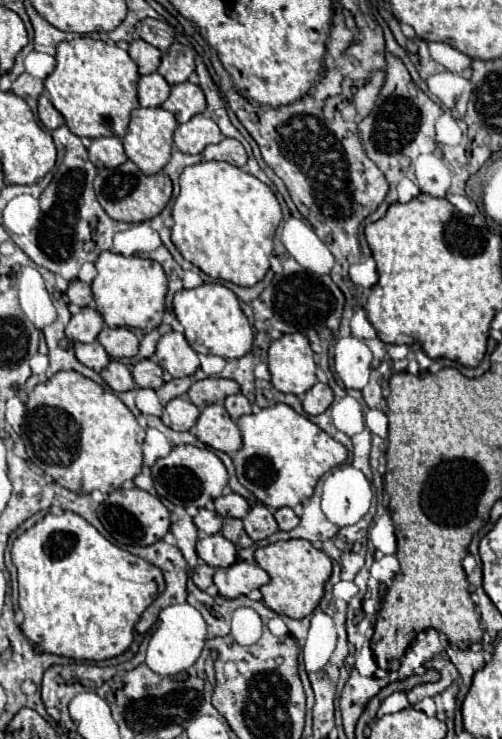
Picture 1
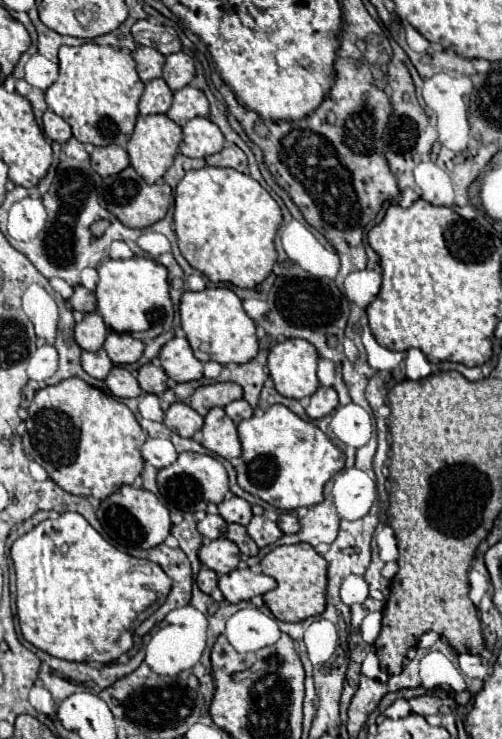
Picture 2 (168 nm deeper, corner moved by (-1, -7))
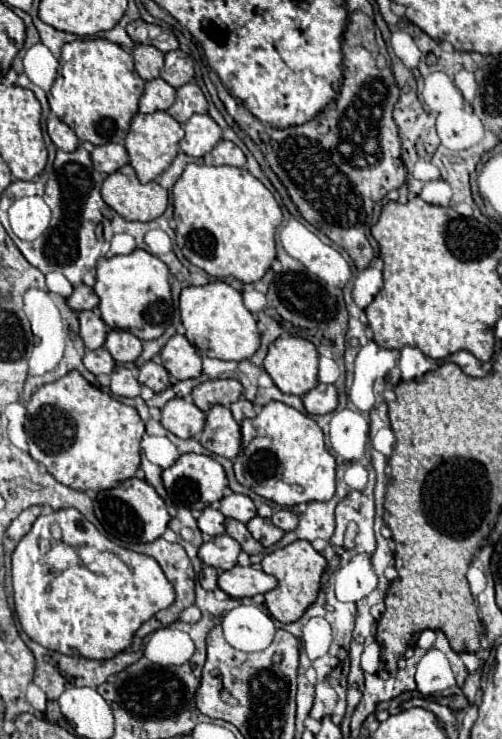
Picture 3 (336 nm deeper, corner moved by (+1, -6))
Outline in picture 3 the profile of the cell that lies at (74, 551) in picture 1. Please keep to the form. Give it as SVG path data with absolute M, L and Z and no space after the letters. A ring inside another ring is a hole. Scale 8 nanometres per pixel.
M72 507L54 511L52 515L40 515L34 521L32 529L22 537L22 541L16 545L16 549L12 553L12 579L14 579L14 607L16 607L16 615L18 615L18 621L20 621L22 629L24 629L24 633L32 641L40 643L42 647L58 651L58 653L64 653L64 655L72 655L72 657L86 657L86 659L112 659L112 657L116 657L120 651L130 647L134 633L138 631L138 627L144 621L148 621L154 613L158 613L160 609L166 609L166 607L170 607L174 603L174 587L168 581L168 577L164 575L164 571L160 569L160 565L152 557L136 553L136 551L130 551L130 549L124 549L124 547L112 543L78 509L72 509ZM52 523L58 523L58 527L62 531L62 535L58 539L50 531Z

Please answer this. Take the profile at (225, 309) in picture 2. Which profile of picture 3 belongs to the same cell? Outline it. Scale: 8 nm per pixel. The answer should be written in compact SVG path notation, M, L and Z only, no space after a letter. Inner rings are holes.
M224 281L206 283L202 287L184 287L180 293L180 317L186 327L186 339L196 347L200 357L244 361L250 359L260 347L256 319L244 307L242 293Z

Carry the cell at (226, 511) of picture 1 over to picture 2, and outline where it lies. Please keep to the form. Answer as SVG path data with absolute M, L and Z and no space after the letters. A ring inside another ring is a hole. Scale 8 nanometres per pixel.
M232 496L232 498L228 498L228 500L222 500L222 502L218 504L218 510L220 510L220 516L222 516L228 524L230 524L230 522L236 522L236 524L246 526L246 524L250 522L250 518L252 518L252 506L250 506L246 500L238 498L238 496Z

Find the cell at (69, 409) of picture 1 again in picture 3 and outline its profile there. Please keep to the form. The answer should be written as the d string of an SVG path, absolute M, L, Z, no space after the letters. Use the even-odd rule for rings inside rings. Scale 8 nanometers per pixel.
M70 371L68 375L60 377L54 383L42 385L26 403L28 415L26 415L26 435L28 435L28 453L34 461L42 463L48 473L64 483L70 489L76 491L104 491L112 489L118 483L134 477L134 473L140 467L140 441L144 435L144 423L134 411L134 407L128 407L120 403L110 393L104 393L102 389L90 385L78 371Z

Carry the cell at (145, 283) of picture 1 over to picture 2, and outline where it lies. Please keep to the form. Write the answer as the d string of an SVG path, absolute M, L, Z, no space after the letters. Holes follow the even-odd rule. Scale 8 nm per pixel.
M132 256L128 260L104 260L98 266L98 312L114 332L144 332L158 328L158 334L172 328L174 308L168 294L168 270L154 258Z

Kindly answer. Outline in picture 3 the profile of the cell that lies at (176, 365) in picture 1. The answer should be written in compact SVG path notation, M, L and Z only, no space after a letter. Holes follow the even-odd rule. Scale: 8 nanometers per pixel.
M174 335L160 351L162 365L176 379L196 379L202 373L202 361L184 335Z

